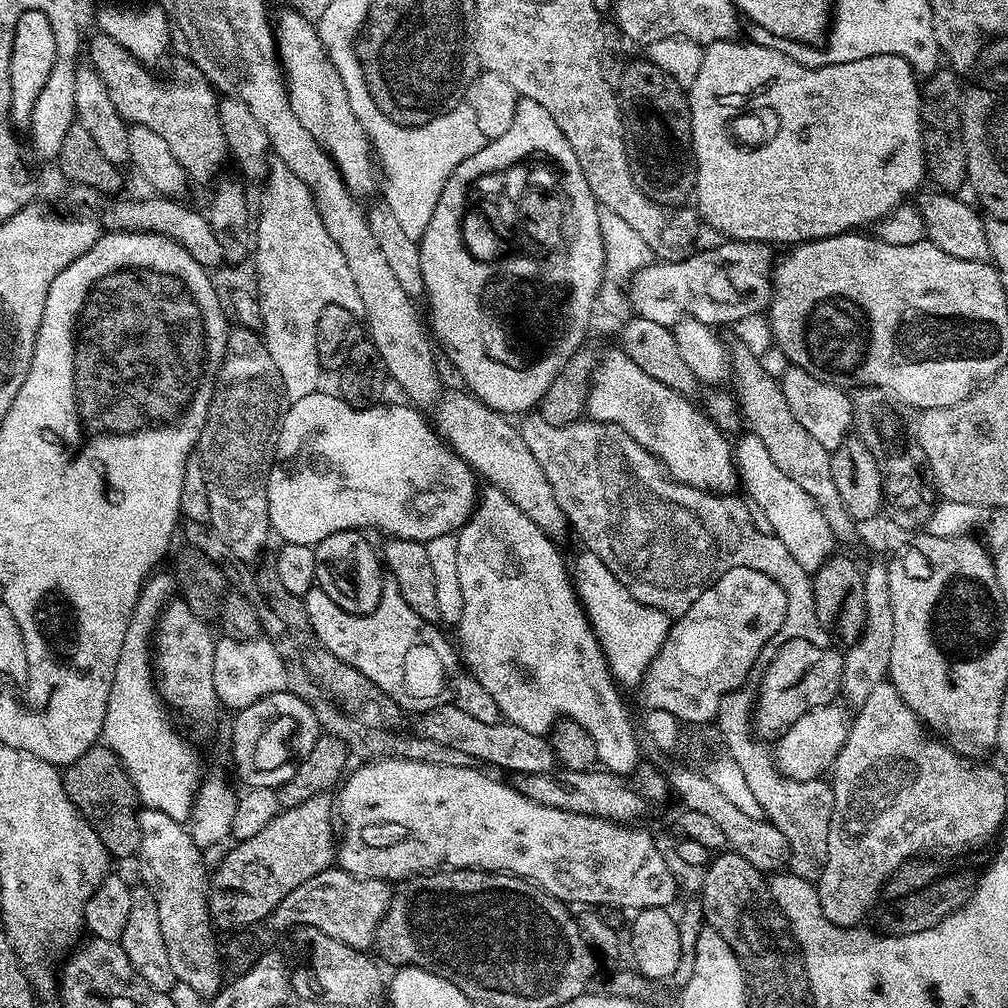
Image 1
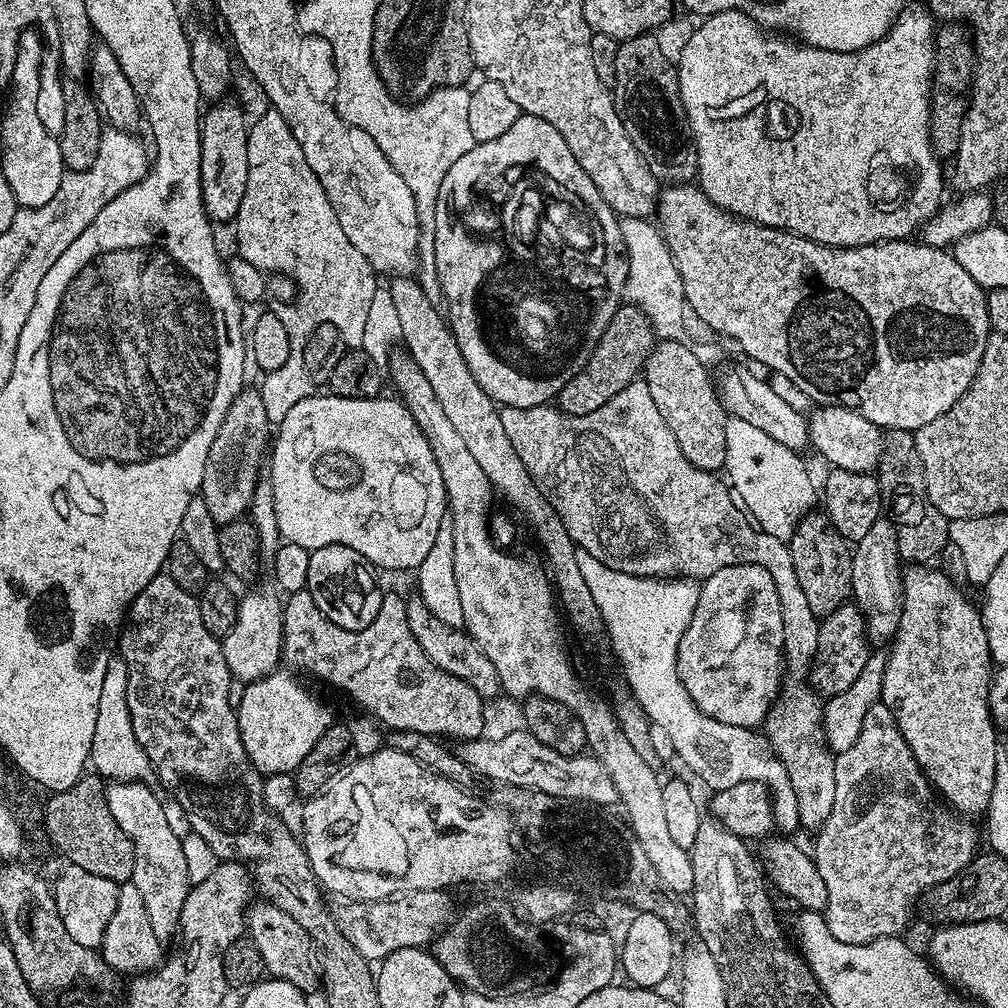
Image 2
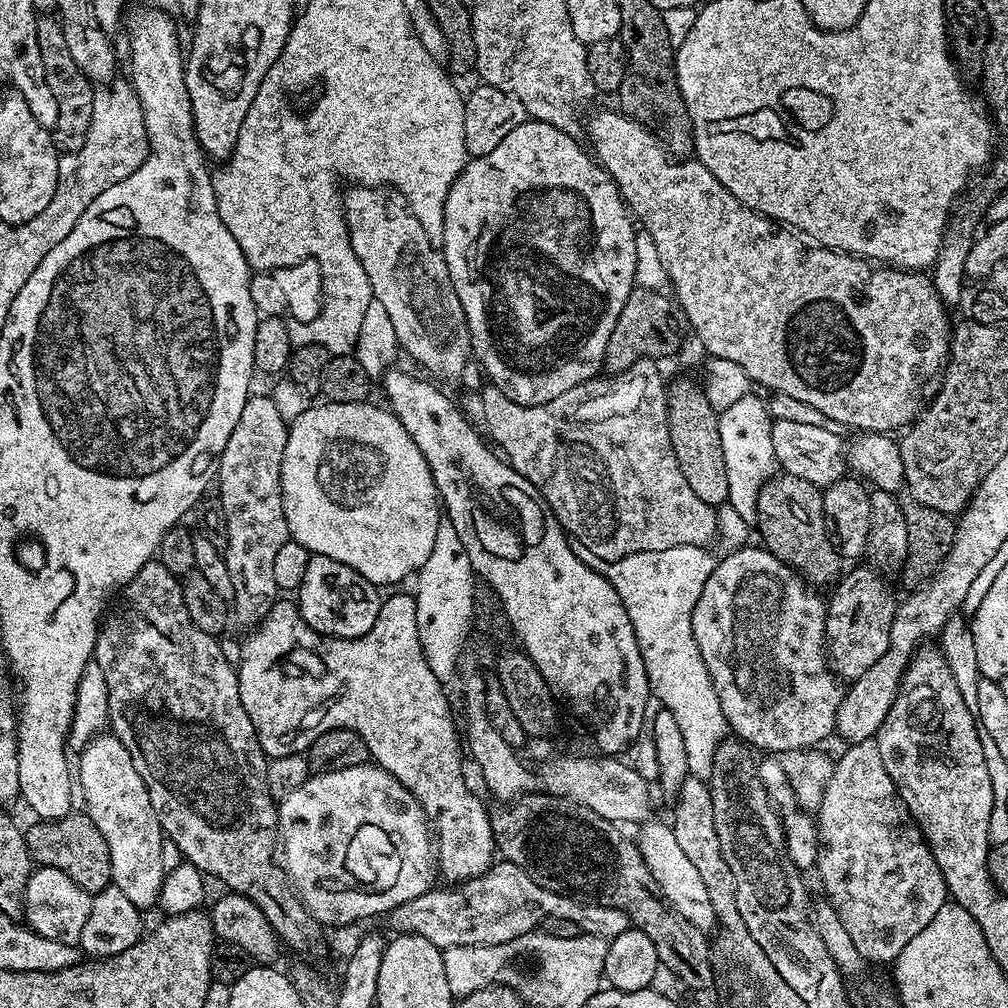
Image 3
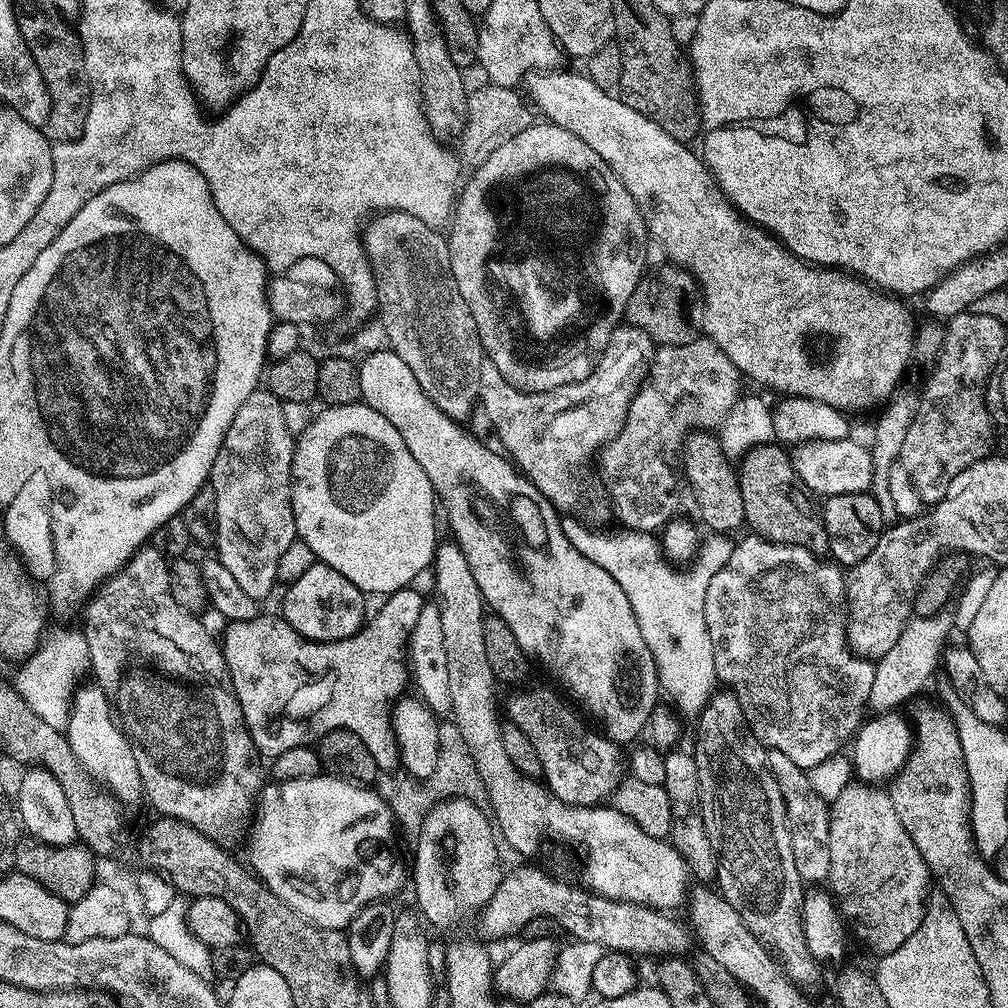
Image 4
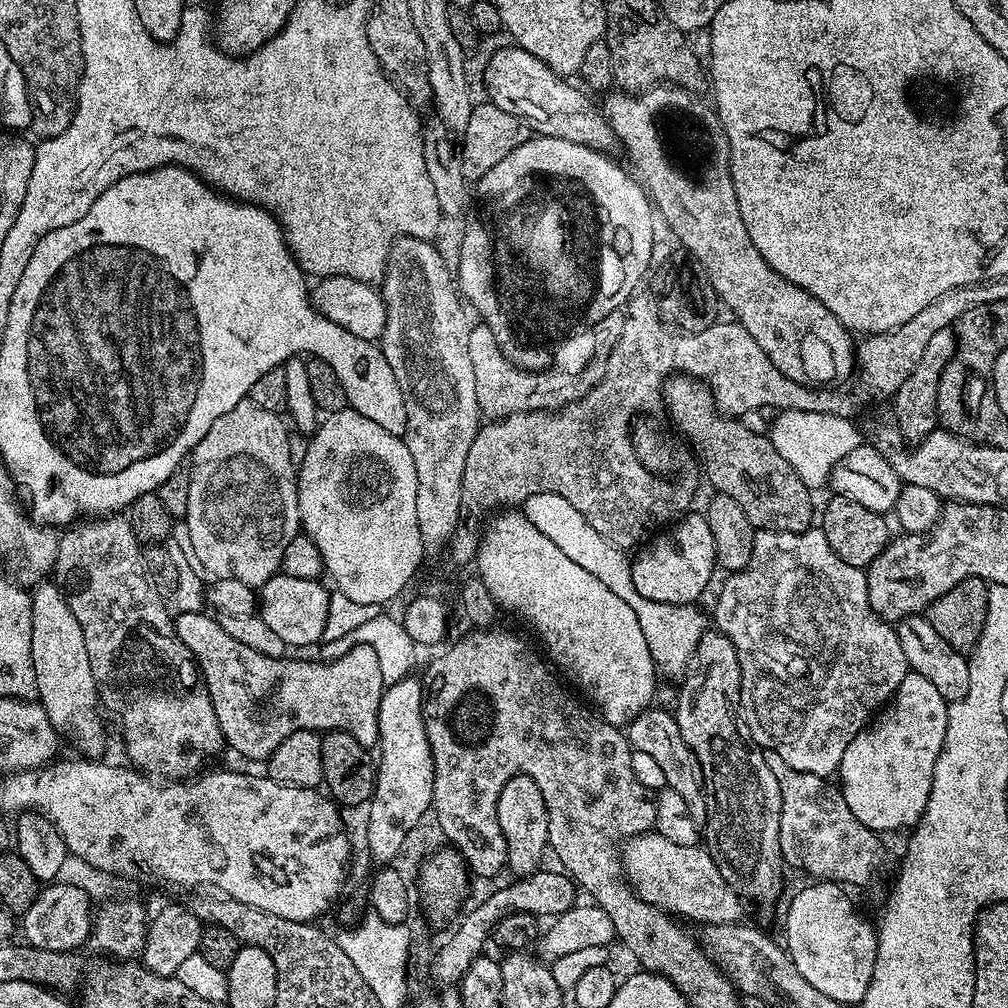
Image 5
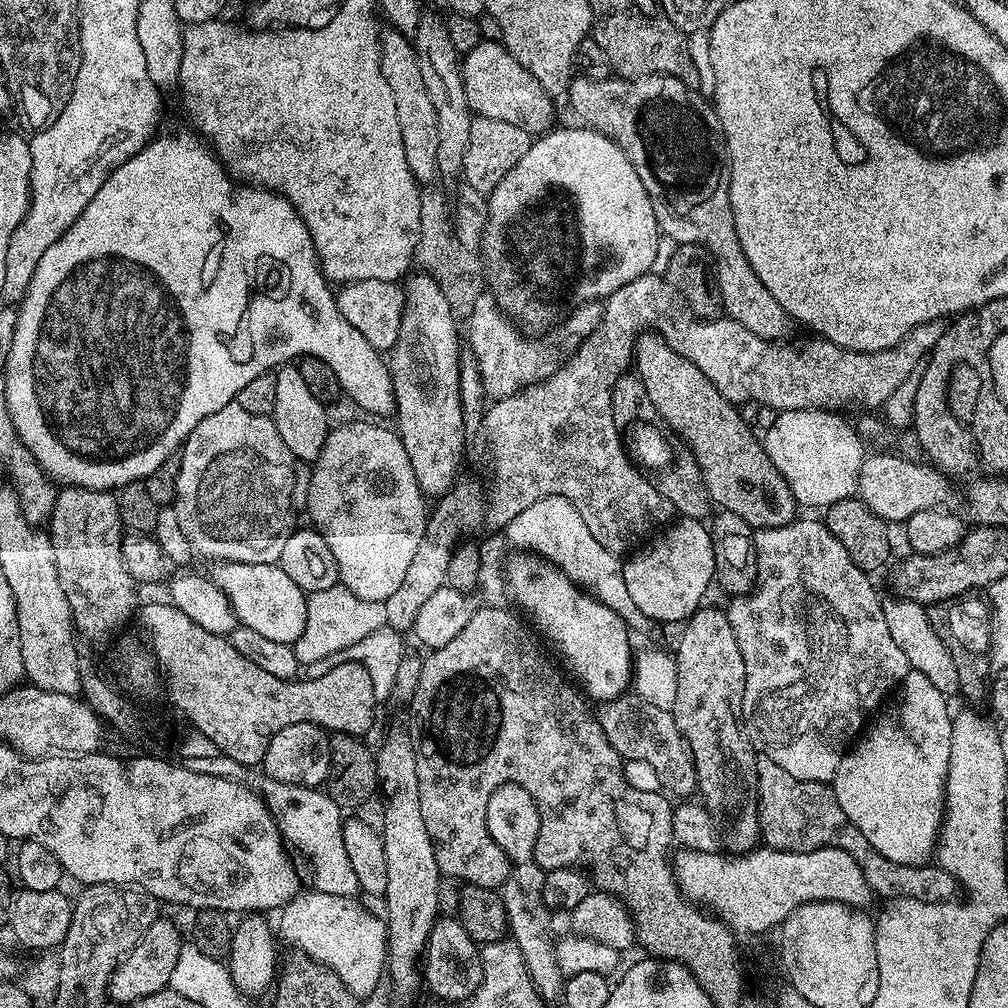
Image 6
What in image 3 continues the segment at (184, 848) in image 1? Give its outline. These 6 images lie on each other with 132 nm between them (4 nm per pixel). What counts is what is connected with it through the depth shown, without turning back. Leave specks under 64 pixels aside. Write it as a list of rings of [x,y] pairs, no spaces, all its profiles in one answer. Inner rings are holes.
[[[96,735],[85,745],[78,758],[78,792],[84,795],[83,807],[89,818],[94,826],[98,826],[102,838],[106,838],[112,884],[122,890],[136,908],[147,910],[159,901],[166,875],[162,864],[162,846],[166,837],[160,829],[154,806],[150,806],[146,782],[142,782],[142,774],[134,770],[134,758],[130,758],[126,746],[122,746],[117,736]]]

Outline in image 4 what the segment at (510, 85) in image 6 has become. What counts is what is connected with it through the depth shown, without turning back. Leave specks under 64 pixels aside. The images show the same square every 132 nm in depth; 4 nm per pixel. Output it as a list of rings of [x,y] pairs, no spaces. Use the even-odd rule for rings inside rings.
[[[536,70],[531,74],[525,75],[522,81],[522,88],[526,93],[527,99],[531,101],[539,115],[540,112],[544,115],[541,117],[547,123],[554,126],[562,126],[562,130],[570,130],[570,134],[574,134],[574,138],[582,138],[582,142],[586,142],[586,146],[590,146],[590,150],[594,150],[594,154],[598,154],[598,158],[602,158],[602,162],[606,162],[606,166],[610,166],[610,170],[619,178],[622,186],[626,186],[630,198],[634,198],[634,202],[644,219],[644,224],[648,227],[649,237],[662,242],[665,257],[671,263],[679,264],[681,268],[688,269],[695,276],[699,291],[701,293],[704,291],[703,335],[718,345],[722,350],[722,354],[726,354],[726,358],[730,358],[730,362],[734,362],[734,366],[740,371],[741,377],[748,379],[749,376],[754,383],[761,384],[764,388],[773,388],[776,392],[784,392],[780,394],[785,397],[801,396],[802,398],[810,398],[818,402],[826,402],[830,406],[841,410],[864,408],[871,400],[884,402],[888,399],[892,389],[901,382],[904,376],[902,375],[904,367],[907,366],[908,360],[911,361],[913,359],[914,323],[912,324],[911,314],[900,305],[903,303],[899,299],[873,292],[867,285],[861,284],[850,274],[845,274],[839,270],[821,270],[819,267],[811,266],[801,260],[799,256],[793,256],[775,236],[738,215],[728,197],[721,192],[716,181],[712,179],[712,174],[708,171],[707,164],[697,153],[695,156],[688,149],[691,147],[685,141],[670,138],[670,134],[666,134],[666,130],[662,130],[662,126],[658,126],[658,122],[650,122],[642,114],[638,114],[638,110],[626,106],[619,95],[606,90],[598,90],[598,86],[594,86],[594,82],[590,82],[590,78],[583,71],[556,71]]]

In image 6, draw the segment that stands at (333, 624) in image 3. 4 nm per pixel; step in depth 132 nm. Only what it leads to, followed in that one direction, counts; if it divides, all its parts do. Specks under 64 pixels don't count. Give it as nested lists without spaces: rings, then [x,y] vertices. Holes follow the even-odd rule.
[[[225,560],[213,563],[211,567],[212,583],[223,592],[243,627],[254,630],[254,634],[262,634],[262,638],[290,645],[294,645],[306,630],[309,597],[298,586],[294,586],[294,581],[286,574],[286,570],[280,568],[279,563],[243,564]]]

